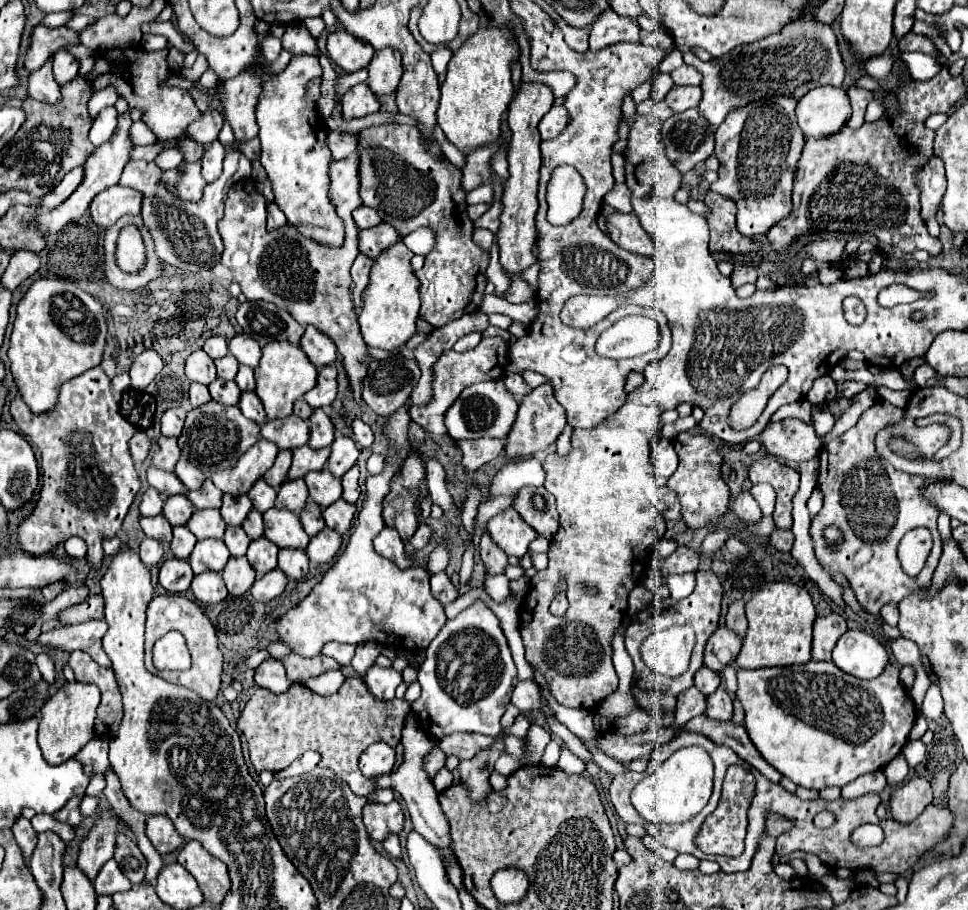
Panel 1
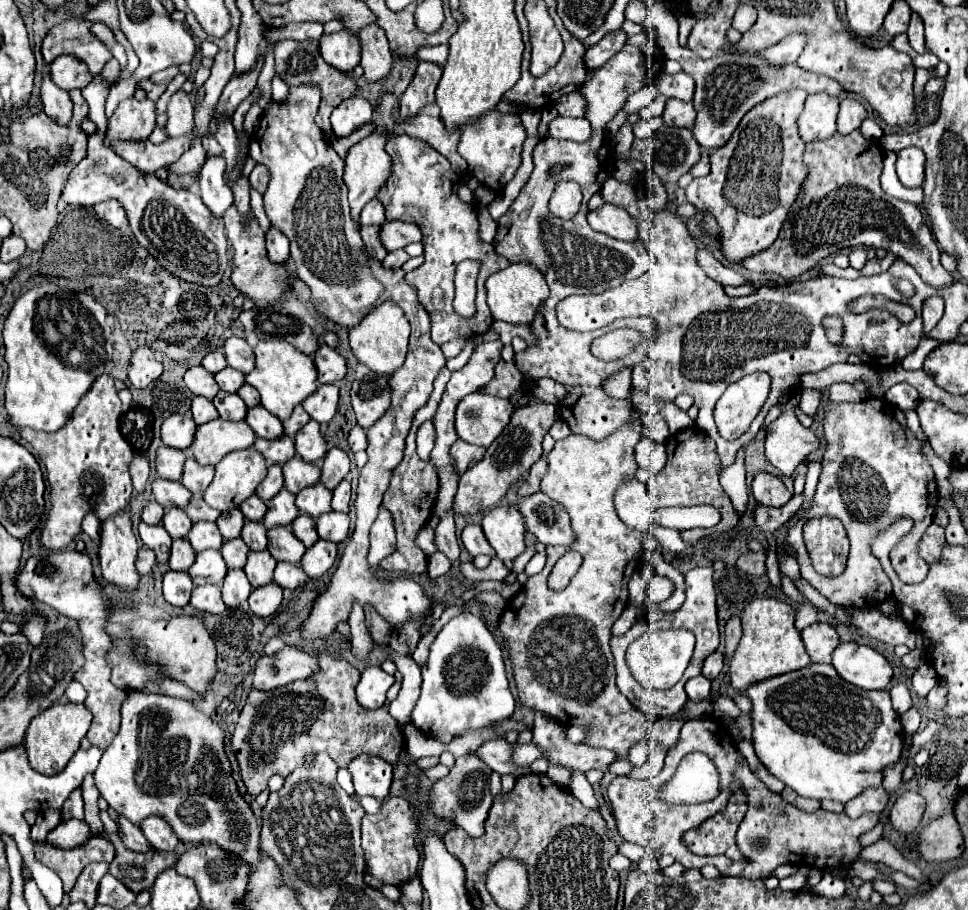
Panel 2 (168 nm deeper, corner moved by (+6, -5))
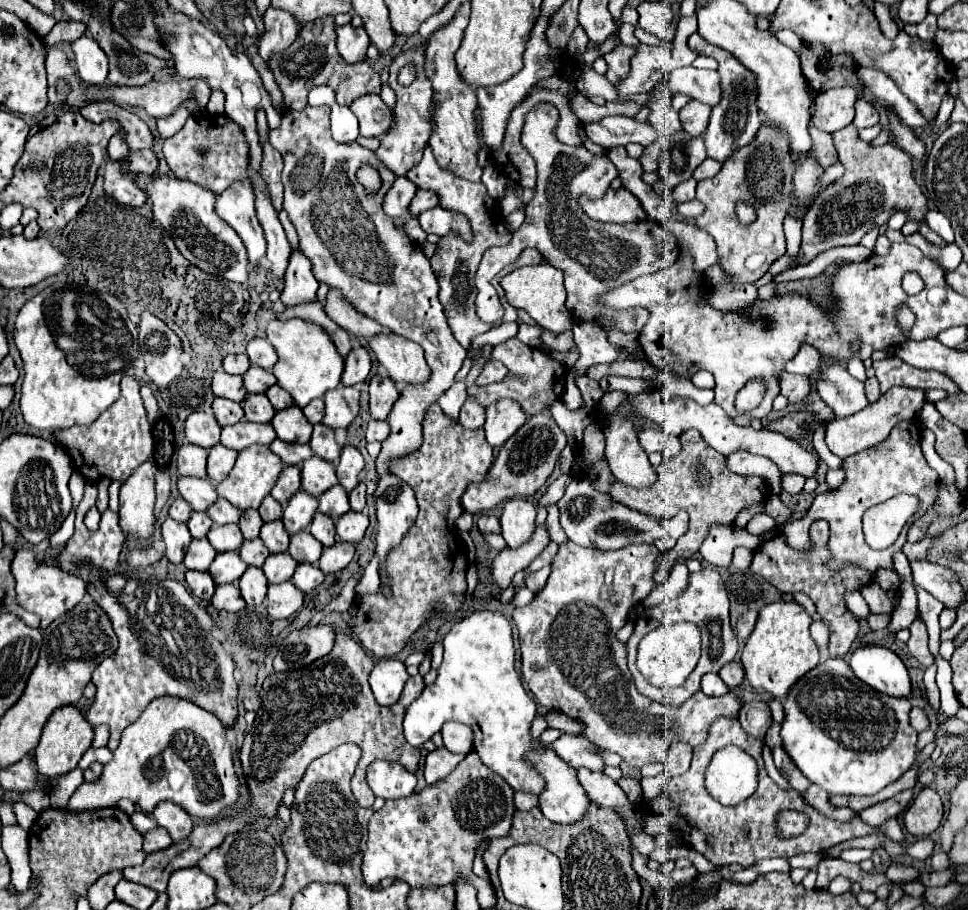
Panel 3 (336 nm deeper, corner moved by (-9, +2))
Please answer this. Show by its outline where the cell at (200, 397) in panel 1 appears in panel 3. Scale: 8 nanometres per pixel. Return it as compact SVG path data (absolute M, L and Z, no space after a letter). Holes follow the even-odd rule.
M215 397L215 401L213 401L213 413L215 413L217 423L219 423L221 427L225 427L225 425L235 425L237 421L243 419L243 409L241 409L241 405L235 403L235 401L227 401L227 399L223 399L223 397Z

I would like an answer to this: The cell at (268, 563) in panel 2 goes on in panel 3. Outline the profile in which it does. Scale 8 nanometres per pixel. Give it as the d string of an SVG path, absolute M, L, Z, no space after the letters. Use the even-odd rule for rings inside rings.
M271 553L263 565L263 571L269 583L281 583L291 579L295 567L297 567L297 561L289 553Z

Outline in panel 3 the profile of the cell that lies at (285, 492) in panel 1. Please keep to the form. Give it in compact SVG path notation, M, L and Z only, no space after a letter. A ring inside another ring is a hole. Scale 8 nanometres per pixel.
M301 489L287 501L281 521L289 531L289 535L293 535L303 531L311 523L315 511L317 511L317 499Z

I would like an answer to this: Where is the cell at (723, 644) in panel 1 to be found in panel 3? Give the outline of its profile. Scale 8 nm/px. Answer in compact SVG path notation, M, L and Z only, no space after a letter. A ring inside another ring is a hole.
M729 661L727 665L723 665L723 667L721 667L719 677L727 683L727 687L729 687L729 689L733 689L733 687L737 687L737 685L741 685L741 683L743 683L745 671L743 671L743 667L741 667L739 663Z

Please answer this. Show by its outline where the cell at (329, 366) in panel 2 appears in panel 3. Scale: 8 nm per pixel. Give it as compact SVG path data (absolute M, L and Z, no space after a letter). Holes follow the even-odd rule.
M353 347L345 357L345 371L341 375L343 385L363 383L371 371L371 357L365 347Z

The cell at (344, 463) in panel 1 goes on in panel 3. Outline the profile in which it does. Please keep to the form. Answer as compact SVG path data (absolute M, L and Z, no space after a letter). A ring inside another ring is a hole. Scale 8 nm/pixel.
M345 445L341 451L341 459L337 465L339 483L351 491L359 483L359 473L363 471L363 455L353 445Z

